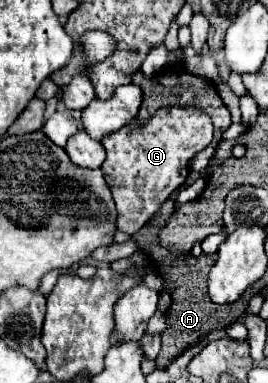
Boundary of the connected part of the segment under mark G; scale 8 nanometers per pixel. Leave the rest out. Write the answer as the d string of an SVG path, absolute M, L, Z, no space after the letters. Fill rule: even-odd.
M190 104L164 106L144 124L132 120L118 132L102 138L102 146L106 148L102 172L118 208L118 230L136 234L160 210L166 198L184 184L192 158L210 142L210 116Z

